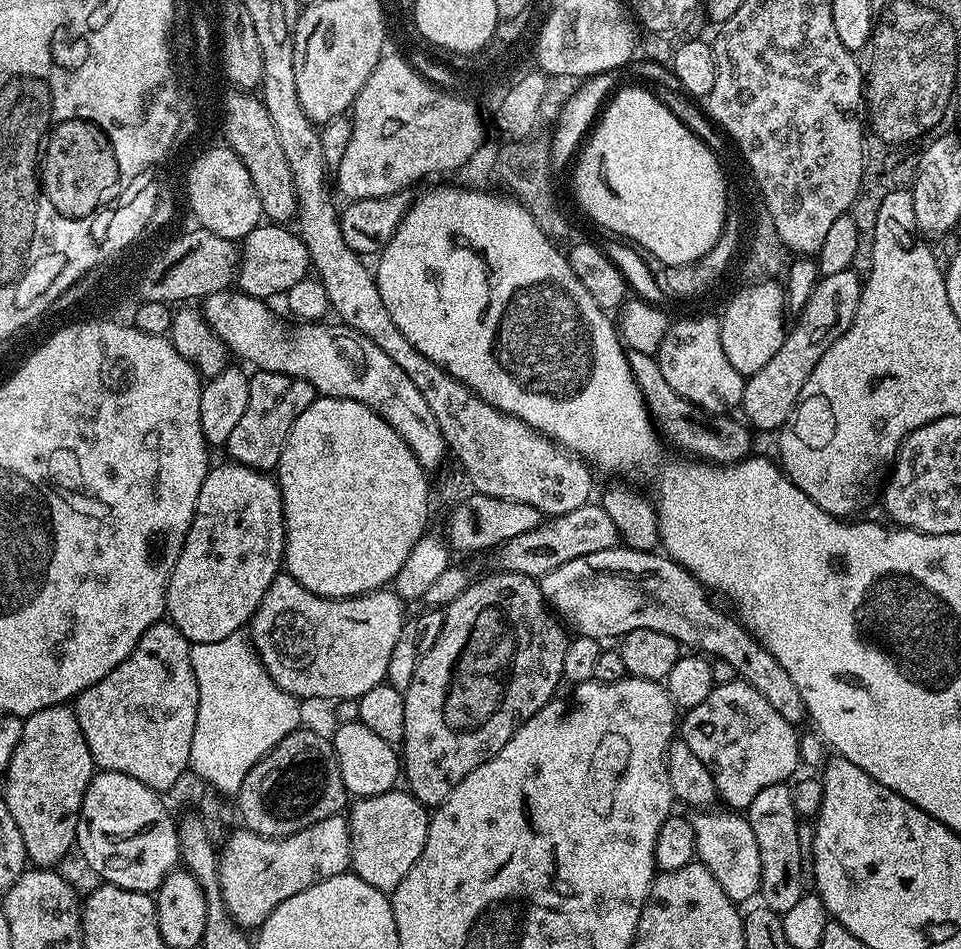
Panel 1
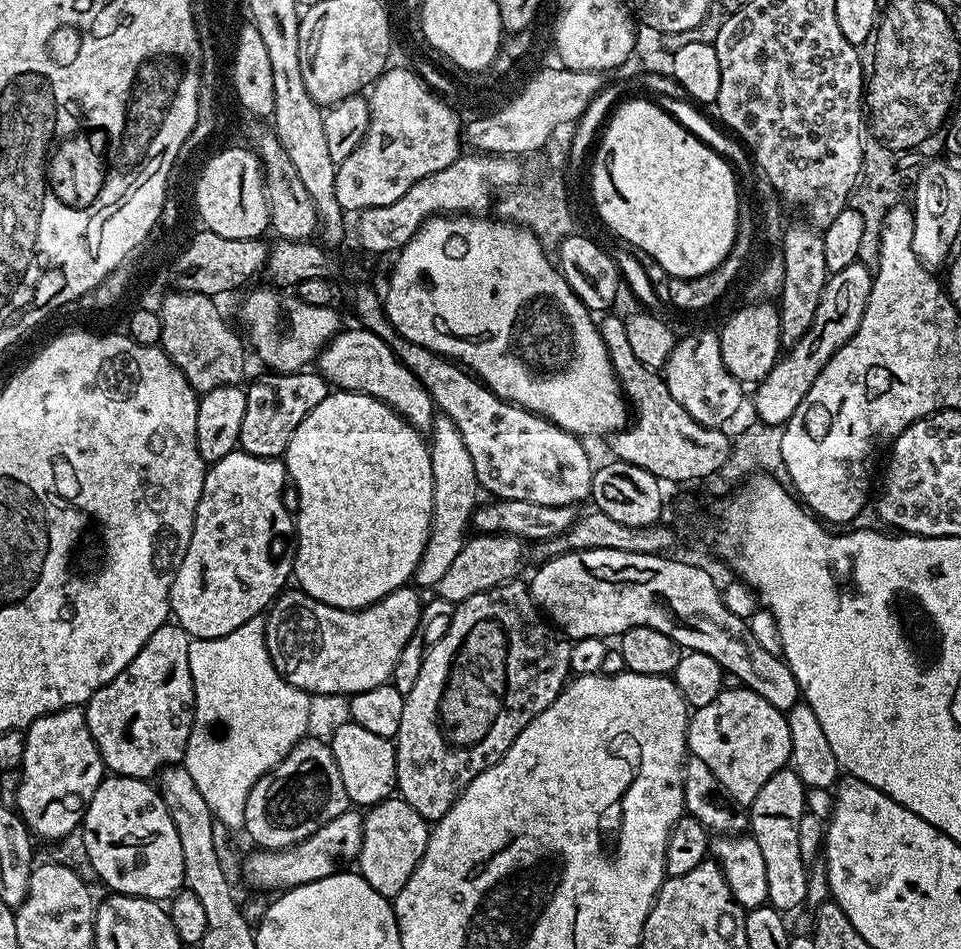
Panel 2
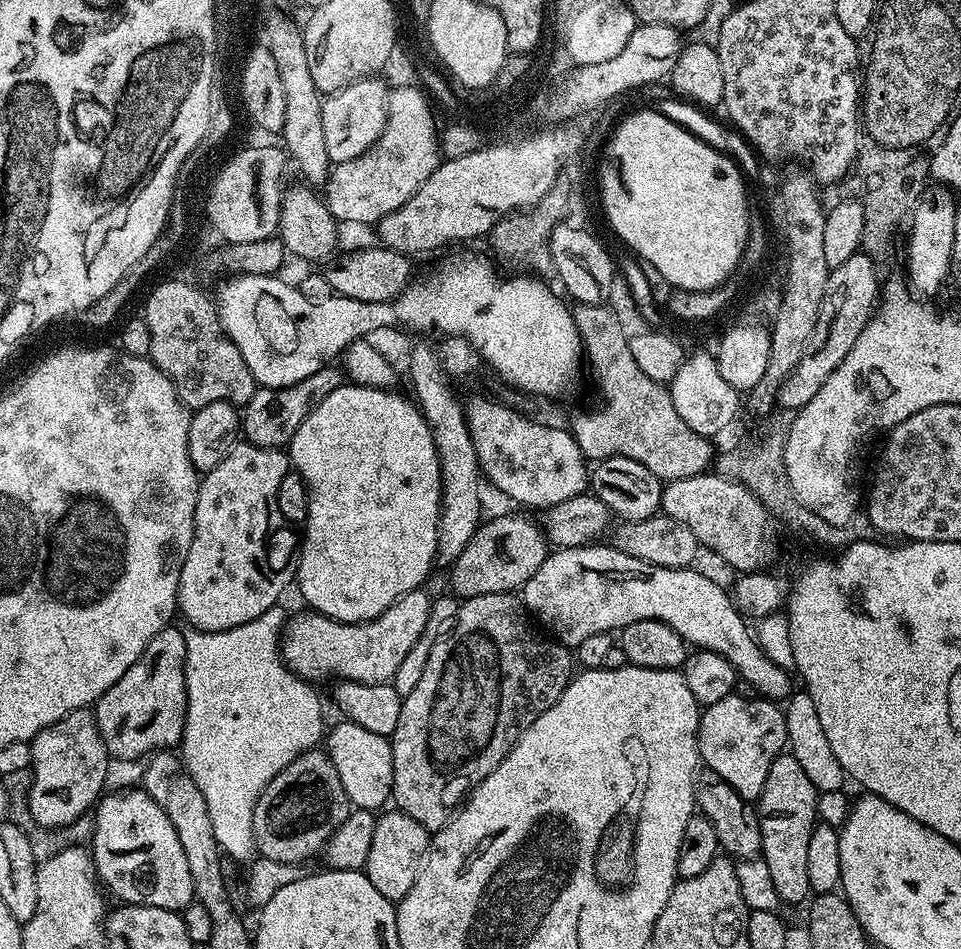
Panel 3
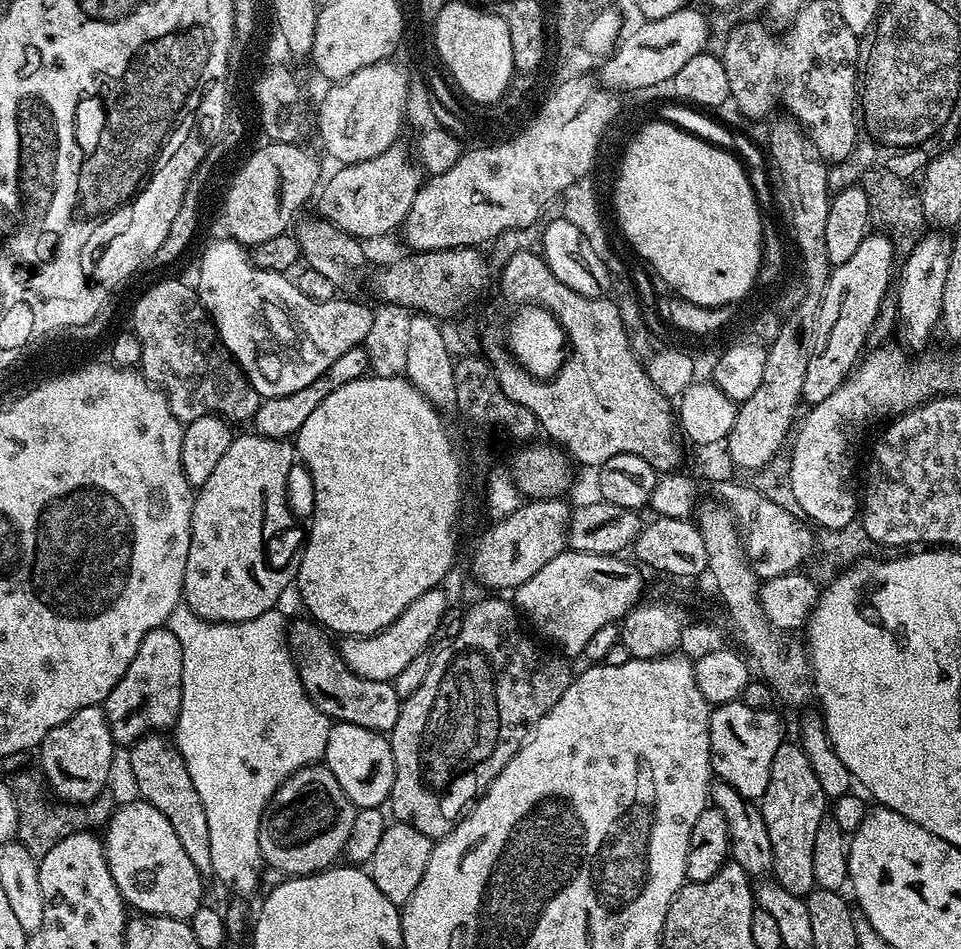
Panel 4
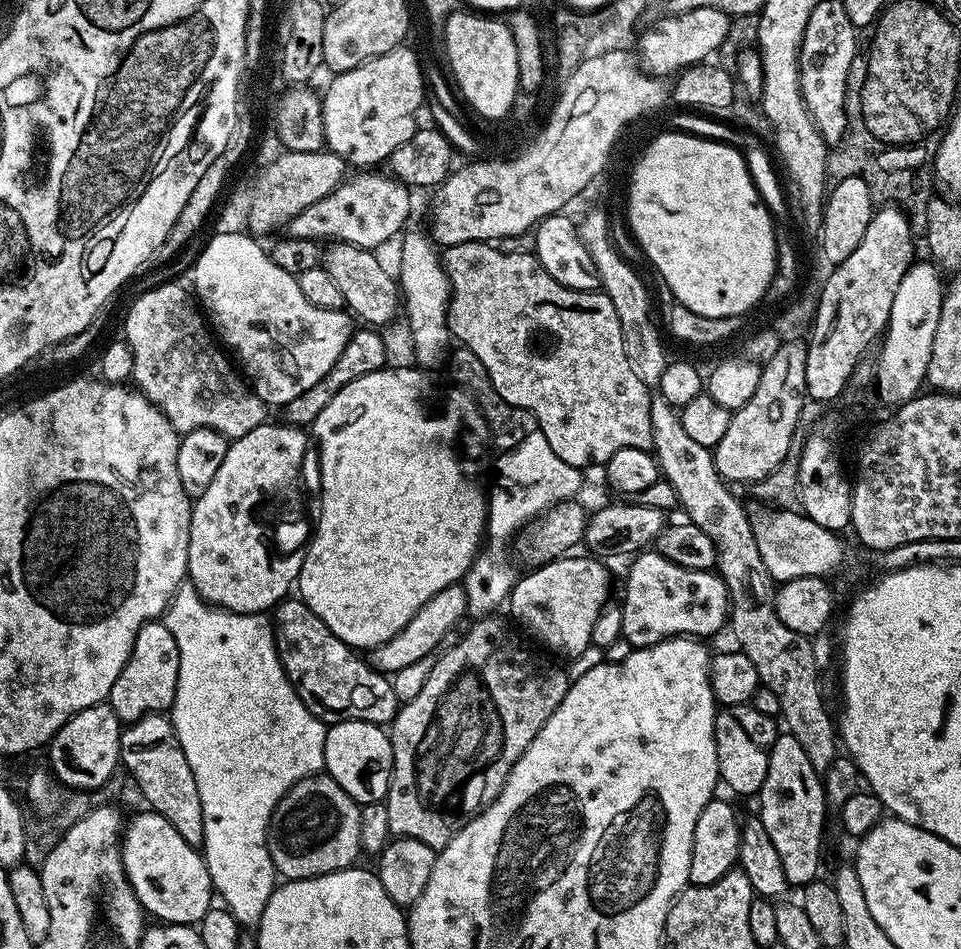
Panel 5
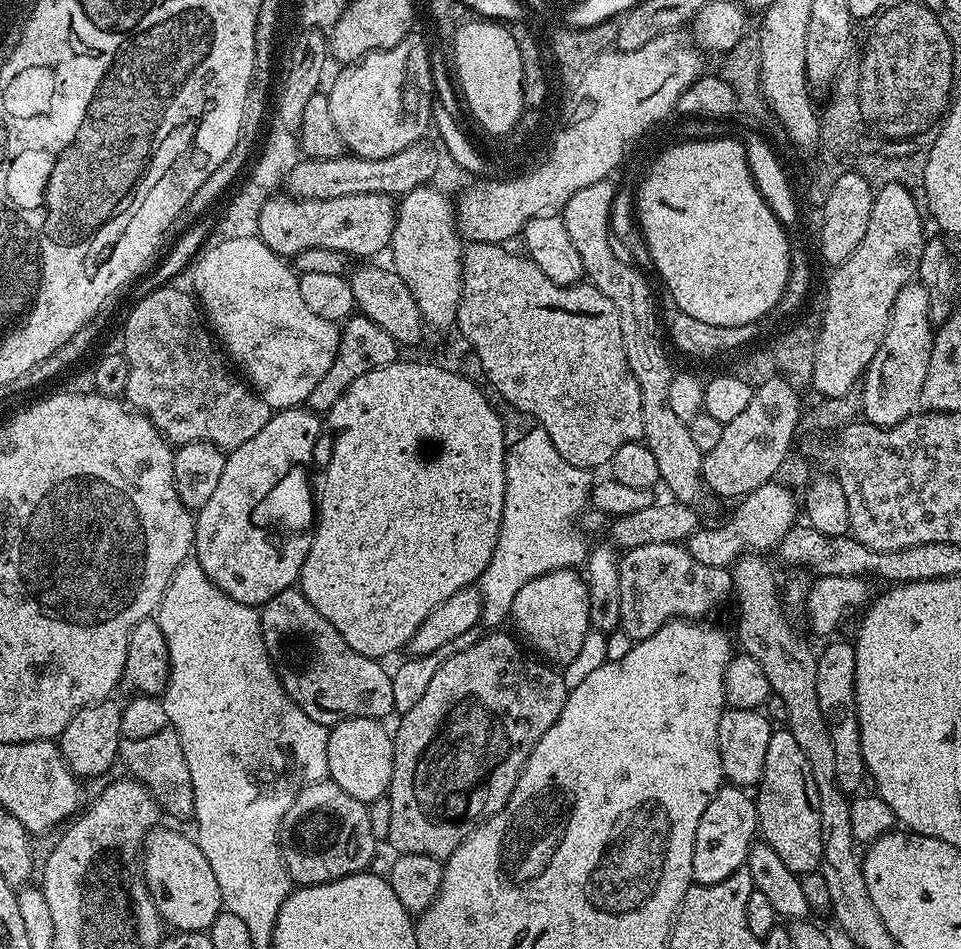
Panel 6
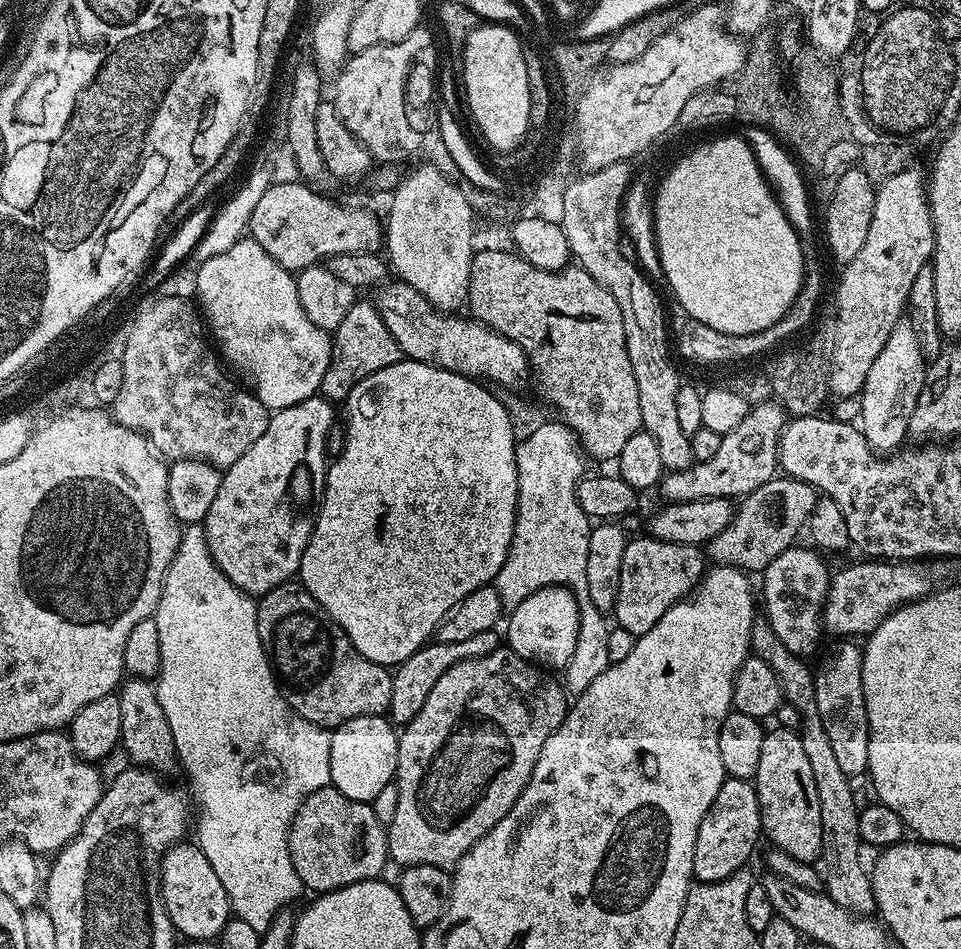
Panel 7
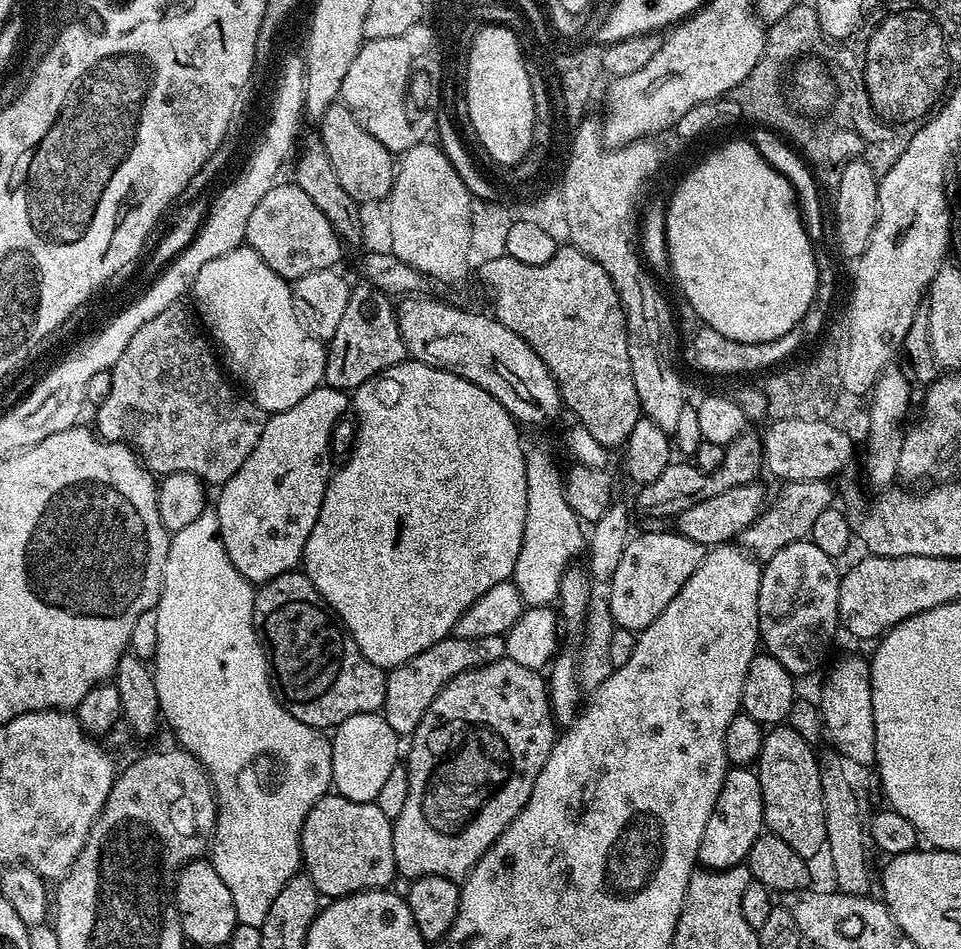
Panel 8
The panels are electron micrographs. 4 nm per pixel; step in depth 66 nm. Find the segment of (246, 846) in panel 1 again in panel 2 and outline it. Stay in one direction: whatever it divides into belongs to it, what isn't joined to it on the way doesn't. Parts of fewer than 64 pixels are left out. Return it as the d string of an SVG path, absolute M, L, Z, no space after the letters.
M349 810L338 814L326 826L314 830L302 842L292 844L289 848L271 850L252 850L243 857L243 879L254 889L276 888L287 890L297 888L310 882L318 882L322 878L330 878L334 873L347 869L348 864L357 859L362 846L362 826L364 817L359 811Z

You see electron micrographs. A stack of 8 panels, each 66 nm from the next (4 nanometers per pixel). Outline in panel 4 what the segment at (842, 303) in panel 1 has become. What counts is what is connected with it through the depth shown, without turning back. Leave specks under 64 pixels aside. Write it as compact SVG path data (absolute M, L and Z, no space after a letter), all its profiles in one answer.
M870 234L858 246L858 250L846 262L835 265L832 273L836 276L836 288L848 288L848 296L844 296L844 316L840 316L840 324L836 324L836 332L832 332L832 340L822 340L821 352L811 357L806 366L806 380L802 382L801 397L805 405L811 406L822 402L822 398L830 398L838 386L848 379L862 353L864 343L880 316L880 307L884 304L884 295L888 292L888 279L893 279L894 264L897 259L896 249L887 235Z

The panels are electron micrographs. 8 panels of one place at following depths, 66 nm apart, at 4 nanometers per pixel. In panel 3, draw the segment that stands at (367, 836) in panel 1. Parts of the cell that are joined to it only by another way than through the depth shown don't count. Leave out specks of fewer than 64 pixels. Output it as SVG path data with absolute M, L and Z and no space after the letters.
M385 811L385 816L381 815L374 826L374 842L370 842L366 874L382 898L398 902L408 893L410 886L414 886L414 878L418 878L424 857L428 854L430 833L405 812L391 811Z

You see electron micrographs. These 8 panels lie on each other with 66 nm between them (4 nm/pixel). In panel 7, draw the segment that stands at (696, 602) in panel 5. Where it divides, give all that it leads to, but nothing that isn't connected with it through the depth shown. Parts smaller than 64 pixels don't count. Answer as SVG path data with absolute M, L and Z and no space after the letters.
M647 534L629 539L622 554L622 574L614 609L615 623L622 630L630 630L630 634L645 636L656 625L658 618L670 610L670 606L695 592L705 571L706 556L697 545L662 542Z

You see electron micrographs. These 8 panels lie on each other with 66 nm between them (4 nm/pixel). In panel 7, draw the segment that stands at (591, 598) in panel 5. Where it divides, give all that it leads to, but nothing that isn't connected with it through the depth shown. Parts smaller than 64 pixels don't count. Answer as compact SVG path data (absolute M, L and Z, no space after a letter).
M550 585L522 599L511 609L510 614L508 636L506 632L507 647L530 664L545 670L563 670L570 662L570 654L574 654L574 642L578 642L580 607L576 592L571 587Z

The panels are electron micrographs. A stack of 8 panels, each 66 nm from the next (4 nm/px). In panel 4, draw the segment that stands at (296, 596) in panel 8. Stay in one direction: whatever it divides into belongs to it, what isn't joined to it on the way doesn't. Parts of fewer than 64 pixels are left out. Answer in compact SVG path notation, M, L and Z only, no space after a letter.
M303 619L291 621L288 629L288 647L294 650L298 657L302 686L310 702L314 702L314 706L318 706L318 710L322 710L322 714L326 714L333 722L366 726L366 730L391 734L394 722L398 722L402 703L395 687L387 680L362 678L354 670L350 670L334 647L333 637L315 620Z

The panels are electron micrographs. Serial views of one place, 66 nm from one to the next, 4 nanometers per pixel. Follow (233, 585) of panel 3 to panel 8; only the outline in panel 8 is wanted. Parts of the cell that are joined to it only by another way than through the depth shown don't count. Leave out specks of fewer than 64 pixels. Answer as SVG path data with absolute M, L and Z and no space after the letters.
M321 386L310 390L310 394L306 394L302 402L290 406L290 410L271 413L265 419L258 446L250 450L250 458L238 466L238 474L234 474L234 478L219 485L220 497L217 500L215 497L214 511L218 518L220 541L234 570L238 570L238 574L242 574L253 586L278 578L278 574L291 572L303 561L304 547L314 530L314 522L318 522L318 510L322 510L322 498L328 489L328 443L332 440L332 427L349 408L347 391Z

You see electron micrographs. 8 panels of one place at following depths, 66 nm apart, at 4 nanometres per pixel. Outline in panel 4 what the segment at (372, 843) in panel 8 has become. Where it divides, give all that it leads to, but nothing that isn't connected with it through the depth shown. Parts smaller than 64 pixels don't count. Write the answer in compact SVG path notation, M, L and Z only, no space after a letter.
M320 762L307 764L278 786L262 814L258 842L265 865L277 868L288 878L312 876L333 867L339 861L336 859L345 855L357 811L327 766Z

